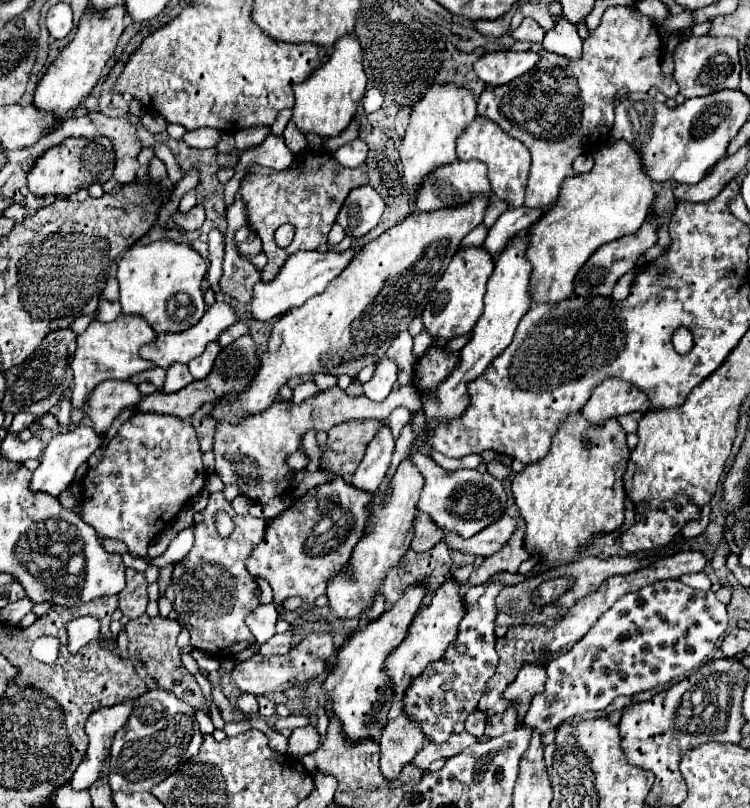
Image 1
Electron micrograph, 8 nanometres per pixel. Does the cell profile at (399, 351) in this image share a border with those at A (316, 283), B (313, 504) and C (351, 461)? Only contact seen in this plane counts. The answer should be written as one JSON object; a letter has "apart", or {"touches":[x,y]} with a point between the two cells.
{"A":"apart","B":"apart","C":"apart"}

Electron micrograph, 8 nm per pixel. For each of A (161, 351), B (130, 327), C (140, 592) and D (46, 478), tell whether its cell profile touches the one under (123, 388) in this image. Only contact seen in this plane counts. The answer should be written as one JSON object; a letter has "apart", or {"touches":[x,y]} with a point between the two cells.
{"A":"apart","B":{"touches":[95,388]},"C":"apart","D":{"touches":[95,429]}}

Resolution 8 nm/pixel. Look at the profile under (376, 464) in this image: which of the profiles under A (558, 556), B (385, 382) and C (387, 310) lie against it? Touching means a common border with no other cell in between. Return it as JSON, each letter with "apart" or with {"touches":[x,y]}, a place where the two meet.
{"A":"apart","B":"apart","C":"apart"}

